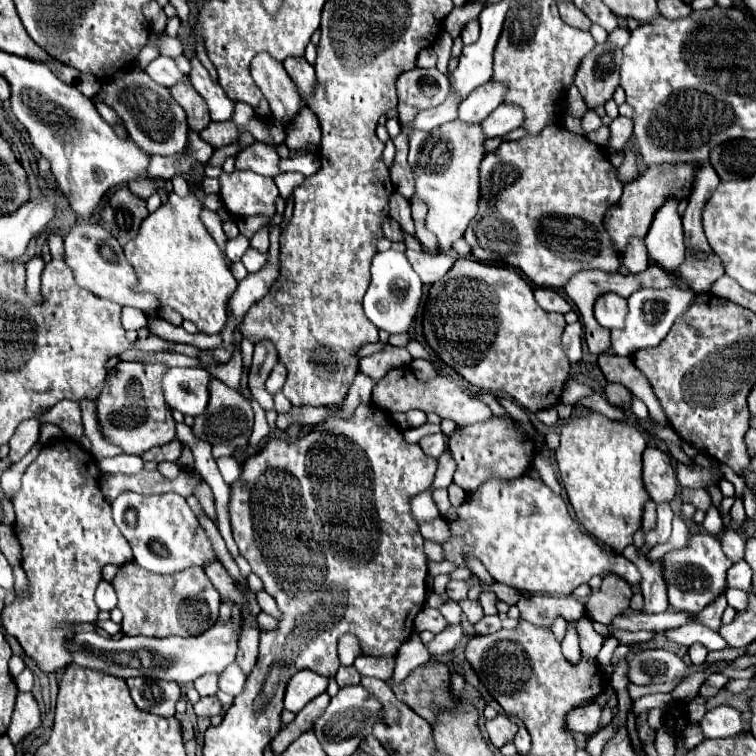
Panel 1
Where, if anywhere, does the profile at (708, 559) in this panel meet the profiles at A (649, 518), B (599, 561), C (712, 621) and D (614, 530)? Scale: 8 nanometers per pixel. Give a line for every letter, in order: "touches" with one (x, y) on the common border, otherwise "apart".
A: apart
B: apart
C: touches (710, 601)
D: apart

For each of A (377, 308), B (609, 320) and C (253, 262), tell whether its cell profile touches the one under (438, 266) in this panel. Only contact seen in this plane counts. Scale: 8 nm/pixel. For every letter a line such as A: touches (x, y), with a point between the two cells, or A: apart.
A: touches (413, 269)
B: apart
C: apart

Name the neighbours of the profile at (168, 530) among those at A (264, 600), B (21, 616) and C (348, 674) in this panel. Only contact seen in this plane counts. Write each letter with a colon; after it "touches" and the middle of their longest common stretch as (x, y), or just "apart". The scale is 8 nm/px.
A: apart
B: touches (120, 530)
C: apart

